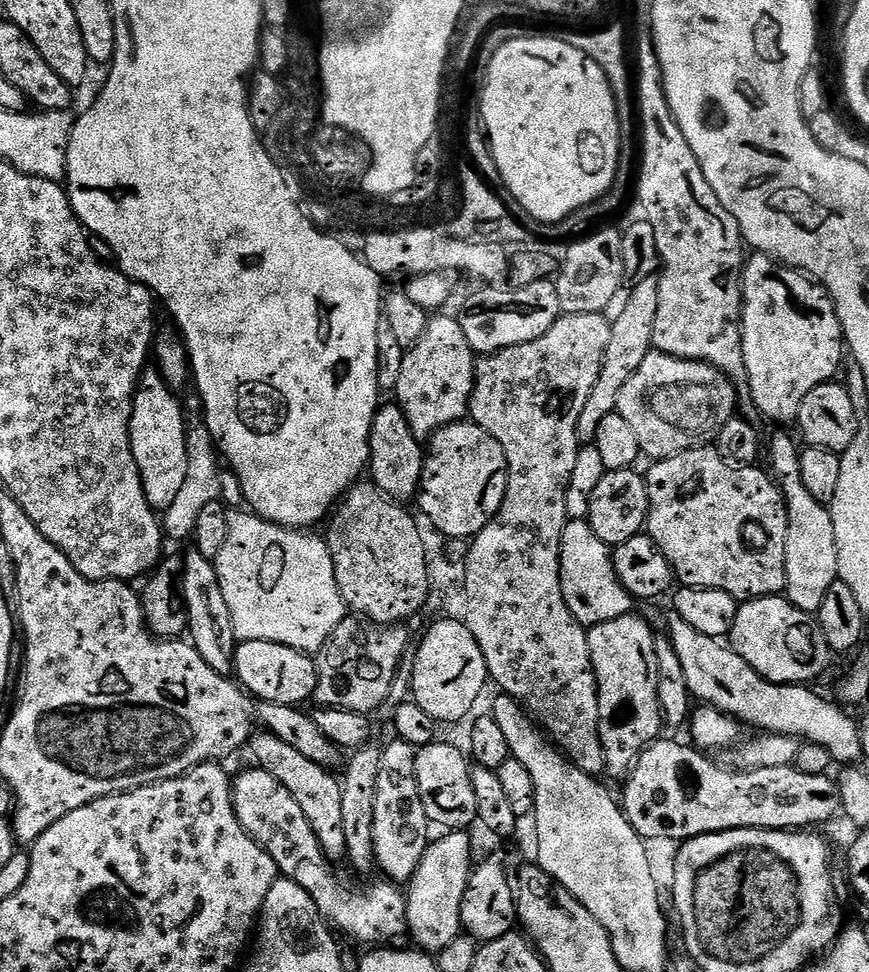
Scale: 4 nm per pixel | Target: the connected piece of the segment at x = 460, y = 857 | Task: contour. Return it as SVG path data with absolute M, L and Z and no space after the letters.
M448 832L441 840L433 839L429 843L424 857L420 859L420 865L416 867L416 873L410 881L410 920L408 928L412 936L417 940L415 943L424 950L443 950L454 942L454 938L462 935L462 904L466 898L468 883L472 877L474 859L472 860L472 840L464 832Z

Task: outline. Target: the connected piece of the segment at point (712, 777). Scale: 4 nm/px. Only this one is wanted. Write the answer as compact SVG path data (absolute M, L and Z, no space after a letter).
M657 738L641 752L640 759L635 761L627 775L628 785L622 795L622 807L628 815L628 821L645 841L652 842L655 836L673 836L676 842L683 842L707 832L725 832L730 828L804 830L809 826L820 826L816 824L841 811L840 786L835 779L831 780L831 775L806 773L796 767L795 763L748 768L739 772L736 768L723 768L715 764L708 757L711 755L691 743L679 744L676 740L664 739Z

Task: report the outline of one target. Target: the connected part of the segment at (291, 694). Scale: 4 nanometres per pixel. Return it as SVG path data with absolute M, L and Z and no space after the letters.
M248 640L237 647L234 668L235 671L240 671L239 683L261 701L270 700L268 702L271 705L303 705L303 700L311 701L316 695L316 687L320 681L317 661L309 653L301 652L287 642L276 640Z

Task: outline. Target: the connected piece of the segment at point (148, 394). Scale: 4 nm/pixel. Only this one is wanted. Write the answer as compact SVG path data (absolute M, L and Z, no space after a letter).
M148 370L140 377L136 396L132 400L130 432L134 458L140 467L140 477L144 480L148 500L157 510L166 510L171 506L187 476L190 424L184 421L184 408L176 392L177 389L159 371Z

